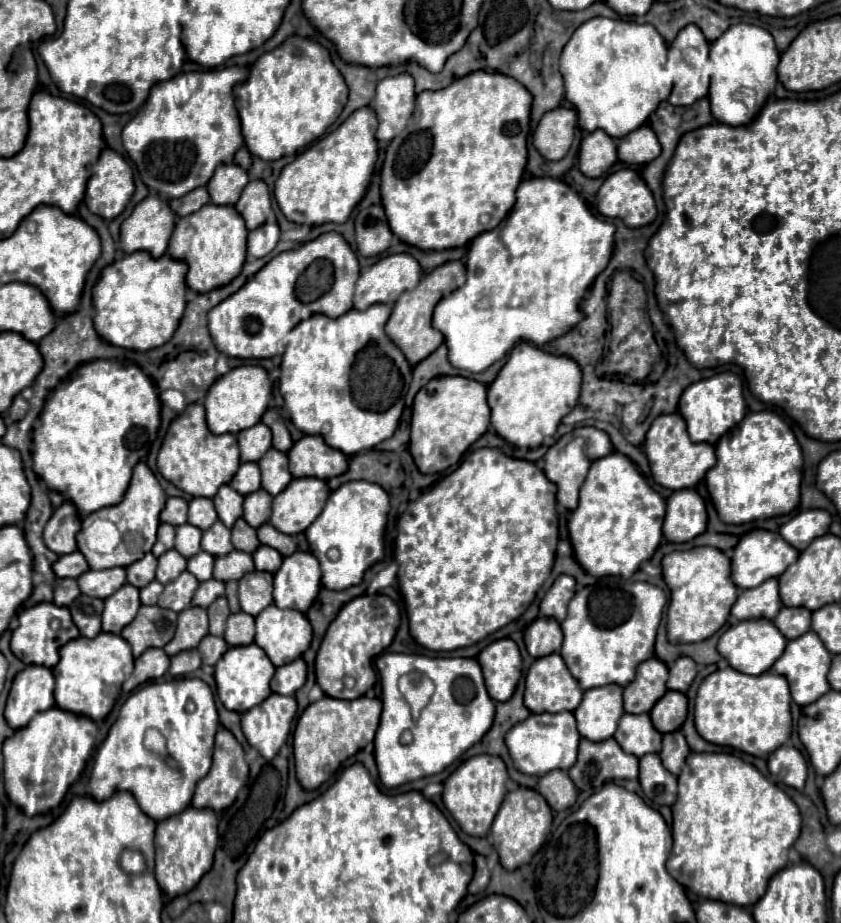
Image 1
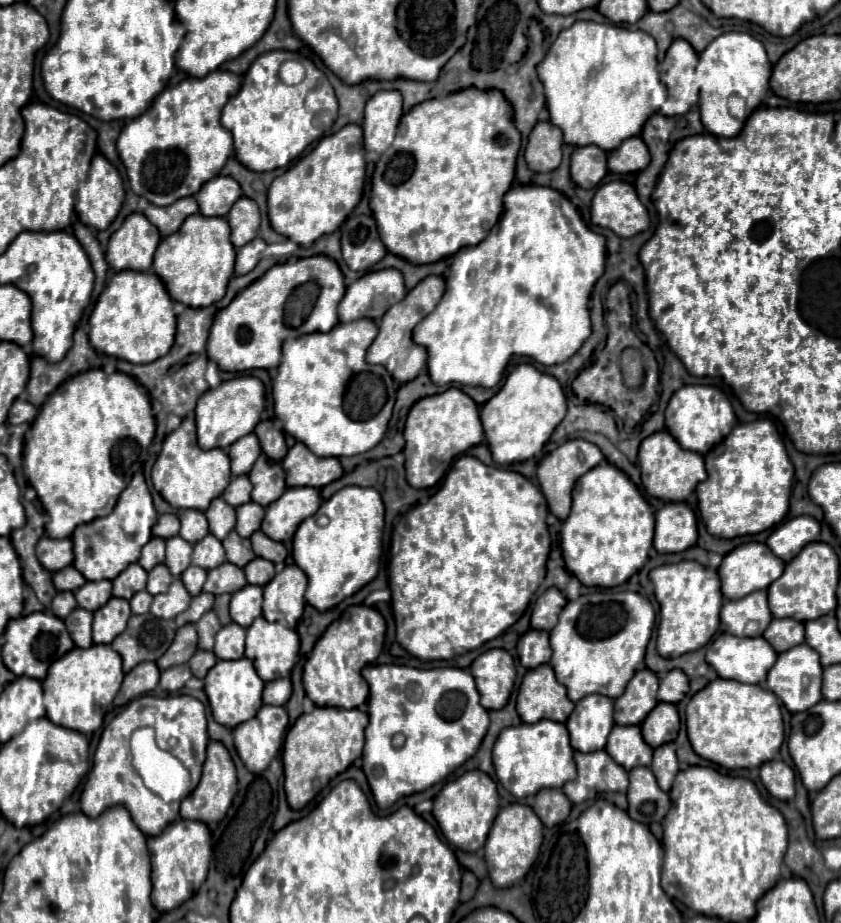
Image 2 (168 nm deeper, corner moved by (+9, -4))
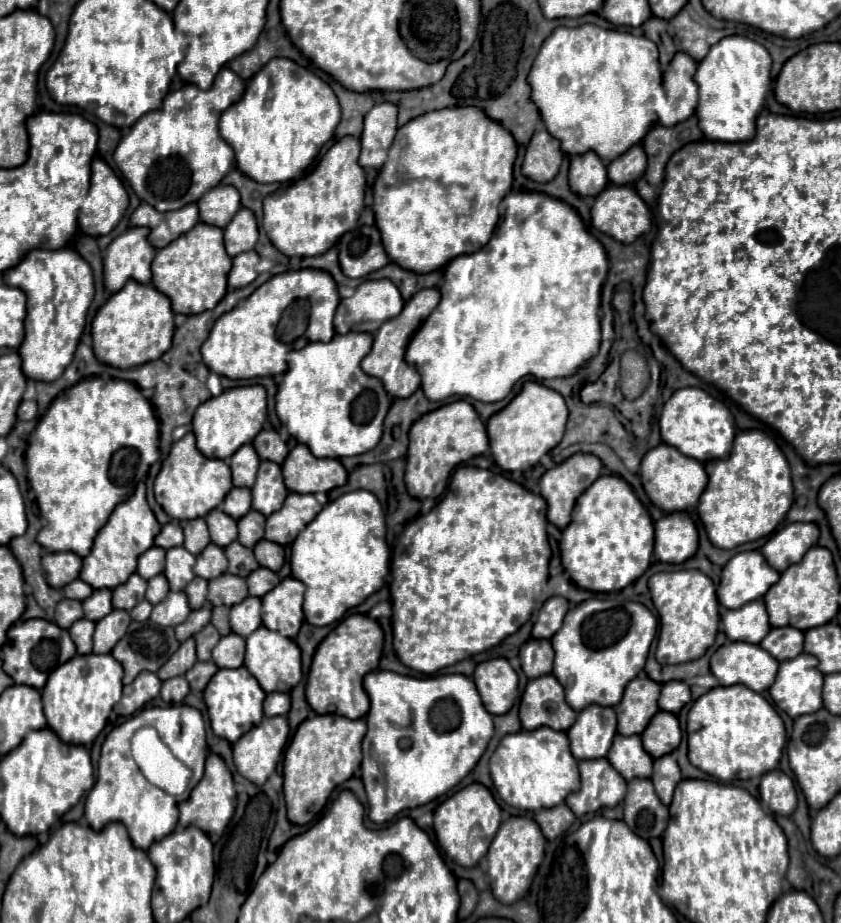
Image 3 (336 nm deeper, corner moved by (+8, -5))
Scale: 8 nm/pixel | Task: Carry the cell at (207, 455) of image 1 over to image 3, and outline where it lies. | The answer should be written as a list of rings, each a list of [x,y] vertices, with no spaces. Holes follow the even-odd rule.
[[[187,433],[181,441],[173,443],[169,457],[163,461],[163,467],[155,479],[155,499],[163,511],[177,521],[189,521],[205,517],[217,505],[223,503],[225,495],[233,489],[229,465],[221,459],[207,459],[195,447],[195,435]]]

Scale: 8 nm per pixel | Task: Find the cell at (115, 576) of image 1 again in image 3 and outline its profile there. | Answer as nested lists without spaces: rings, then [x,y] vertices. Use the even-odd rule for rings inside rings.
[[[109,589],[93,591],[93,595],[83,601],[83,611],[85,611],[85,619],[95,621],[95,623],[97,619],[103,619],[105,615],[109,615],[109,611],[113,611],[111,591]]]

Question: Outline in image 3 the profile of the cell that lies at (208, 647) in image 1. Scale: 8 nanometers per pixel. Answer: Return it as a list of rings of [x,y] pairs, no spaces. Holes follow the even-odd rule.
[[[197,661],[197,663],[185,673],[185,679],[189,681],[189,685],[191,685],[193,691],[203,691],[203,689],[207,687],[209,679],[217,673],[217,669],[219,669],[219,667],[217,667],[213,661],[205,661],[205,663]]]

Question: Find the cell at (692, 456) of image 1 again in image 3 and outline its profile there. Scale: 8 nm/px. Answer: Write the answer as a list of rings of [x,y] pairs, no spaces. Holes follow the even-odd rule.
[[[665,443],[651,449],[643,457],[639,477],[643,481],[643,489],[645,489],[647,497],[651,499],[651,503],[657,505],[659,509],[663,509],[665,513],[685,511],[685,509],[697,505],[697,501],[701,497],[701,491],[705,489],[705,483],[707,483],[705,467],[697,459],[681,455],[675,447],[669,447]]]

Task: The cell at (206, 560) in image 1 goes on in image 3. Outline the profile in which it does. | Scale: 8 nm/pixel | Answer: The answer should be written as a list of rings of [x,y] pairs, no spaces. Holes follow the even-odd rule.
[[[195,577],[187,587],[185,587],[185,595],[189,599],[189,607],[197,609],[205,605],[205,597],[207,597],[207,581],[201,577]]]

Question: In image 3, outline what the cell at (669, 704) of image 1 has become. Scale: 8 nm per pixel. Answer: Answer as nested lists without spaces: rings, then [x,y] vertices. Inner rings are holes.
[[[659,711],[651,719],[647,729],[641,733],[641,741],[643,741],[645,751],[649,751],[653,759],[675,751],[681,741],[681,729],[679,729],[677,717],[673,713]]]

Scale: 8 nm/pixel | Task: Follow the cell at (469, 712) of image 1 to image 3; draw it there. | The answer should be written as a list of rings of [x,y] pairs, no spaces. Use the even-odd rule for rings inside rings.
[[[371,671],[369,675],[365,675],[363,679],[363,687],[371,699],[371,709],[365,717],[367,721],[367,735],[363,741],[363,763],[361,763],[361,779],[367,791],[367,801],[369,801],[369,819],[373,823],[387,823],[391,821],[397,813],[405,811],[405,809],[413,809],[419,805],[425,805],[441,795],[445,795],[447,791],[451,791],[457,783],[461,783],[461,779],[473,771],[473,767],[477,765],[477,761],[481,759],[481,755],[487,749],[489,739],[493,737],[493,717],[485,711],[479,693],[475,689],[475,683],[471,677],[467,675],[435,675],[435,677],[423,677],[423,679],[415,679],[415,677],[405,677],[405,675],[397,675],[393,671]]]

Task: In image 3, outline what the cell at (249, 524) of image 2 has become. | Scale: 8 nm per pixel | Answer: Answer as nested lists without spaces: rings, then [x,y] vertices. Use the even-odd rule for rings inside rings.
[[[249,511],[239,521],[239,543],[245,543],[245,547],[255,547],[265,533],[265,517],[257,511]]]

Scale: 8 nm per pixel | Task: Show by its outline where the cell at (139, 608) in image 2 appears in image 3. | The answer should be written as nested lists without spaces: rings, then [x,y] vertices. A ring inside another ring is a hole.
[[[141,601],[141,603],[137,603],[137,607],[133,607],[129,611],[129,615],[131,615],[133,621],[145,621],[151,615],[151,607],[153,605],[149,601]]]

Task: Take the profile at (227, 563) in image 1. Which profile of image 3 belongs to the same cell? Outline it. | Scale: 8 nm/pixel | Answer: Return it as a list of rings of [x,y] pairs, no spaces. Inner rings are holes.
[[[223,573],[221,577],[209,581],[209,595],[207,595],[207,599],[213,605],[233,607],[233,605],[241,603],[241,599],[245,599],[247,595],[249,595],[247,593],[247,583],[239,575]]]

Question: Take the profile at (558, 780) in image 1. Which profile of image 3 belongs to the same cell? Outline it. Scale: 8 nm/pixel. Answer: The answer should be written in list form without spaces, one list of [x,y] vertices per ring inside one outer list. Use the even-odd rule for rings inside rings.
[[[561,803],[557,807],[533,813],[533,819],[541,827],[545,839],[553,841],[555,837],[559,837],[563,831],[567,831],[571,827],[571,823],[575,821],[575,815],[565,803]]]

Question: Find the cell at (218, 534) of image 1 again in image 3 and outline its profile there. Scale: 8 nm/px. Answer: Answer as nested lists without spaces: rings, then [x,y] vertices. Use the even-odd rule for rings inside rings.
[[[209,543],[199,555],[195,565],[195,575],[201,579],[215,579],[227,571],[227,559],[221,547]]]

